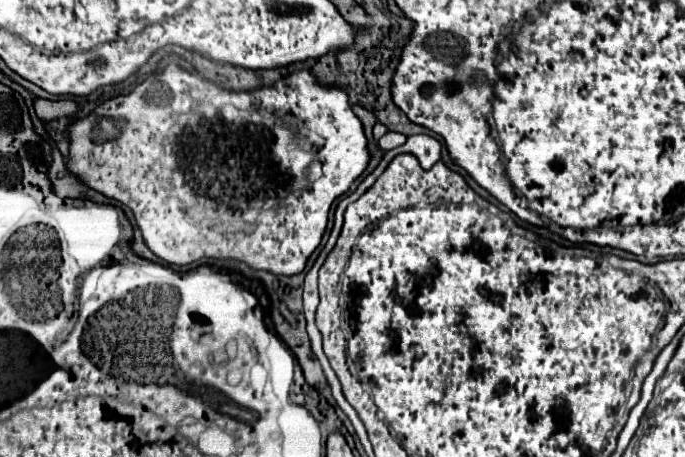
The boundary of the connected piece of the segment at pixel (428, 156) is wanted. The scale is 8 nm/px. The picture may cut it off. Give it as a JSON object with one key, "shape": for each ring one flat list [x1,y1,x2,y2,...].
{"shape":[[415,134,411,138,407,138,407,142,395,150,391,150,391,156,397,156,401,152,409,152,415,154,421,160,421,166,427,170,431,168,435,162,439,162,441,158,441,142,429,134]]}

